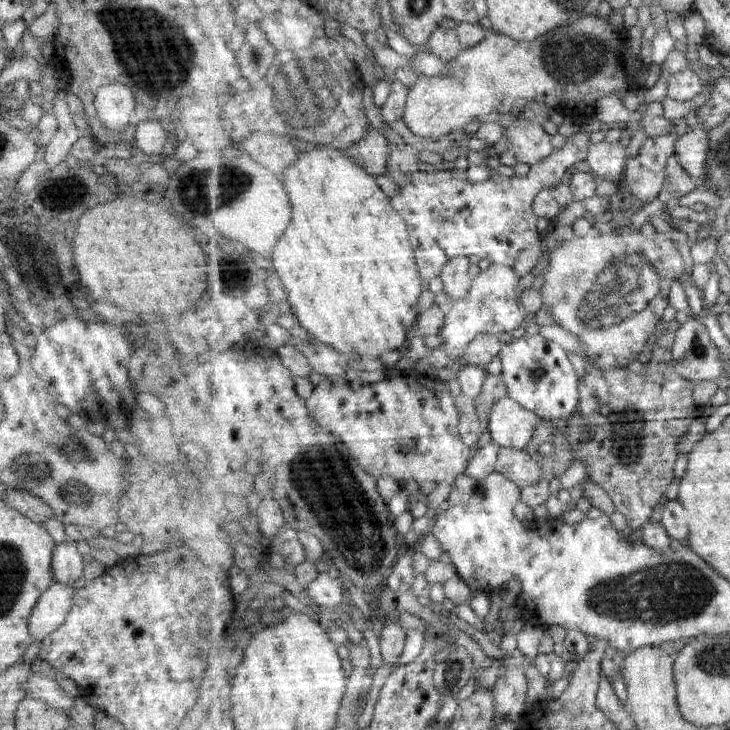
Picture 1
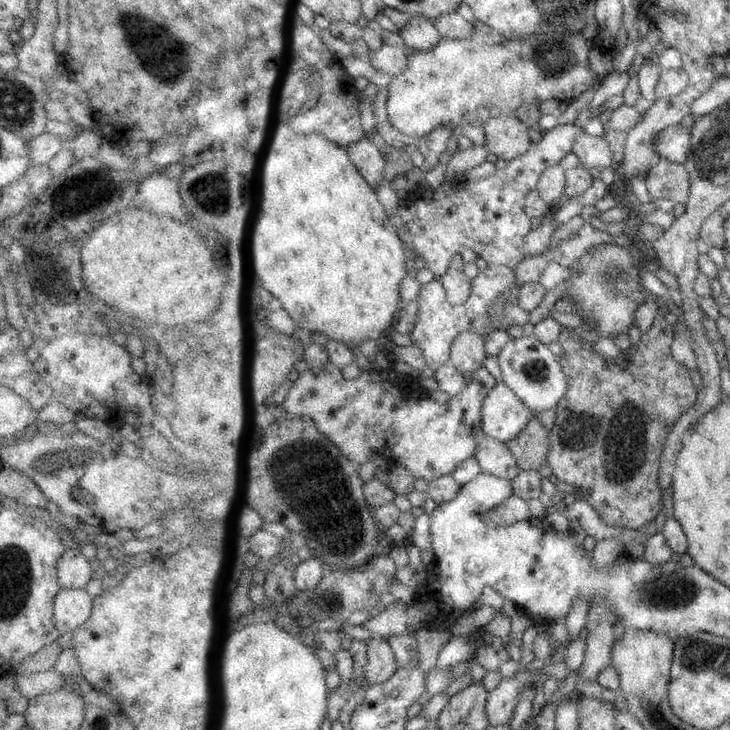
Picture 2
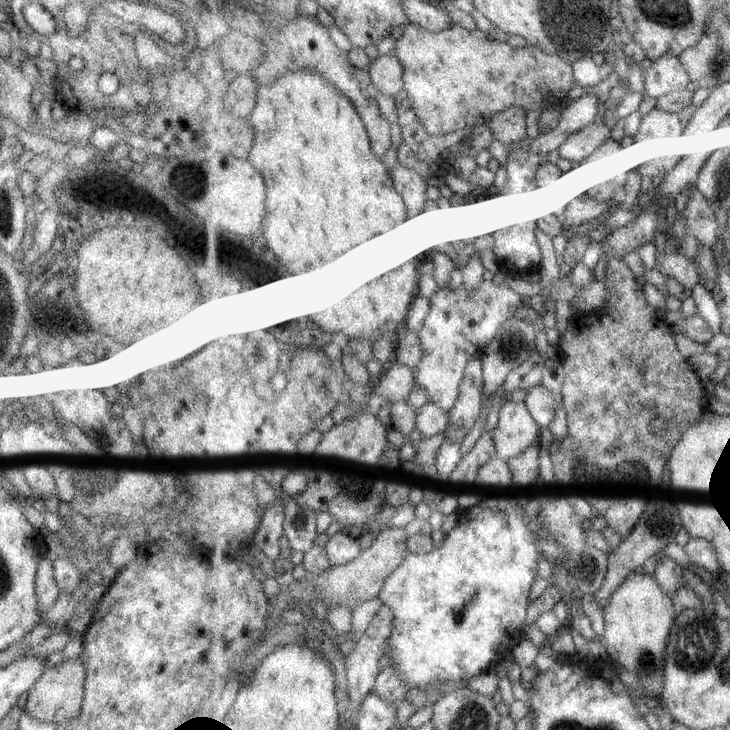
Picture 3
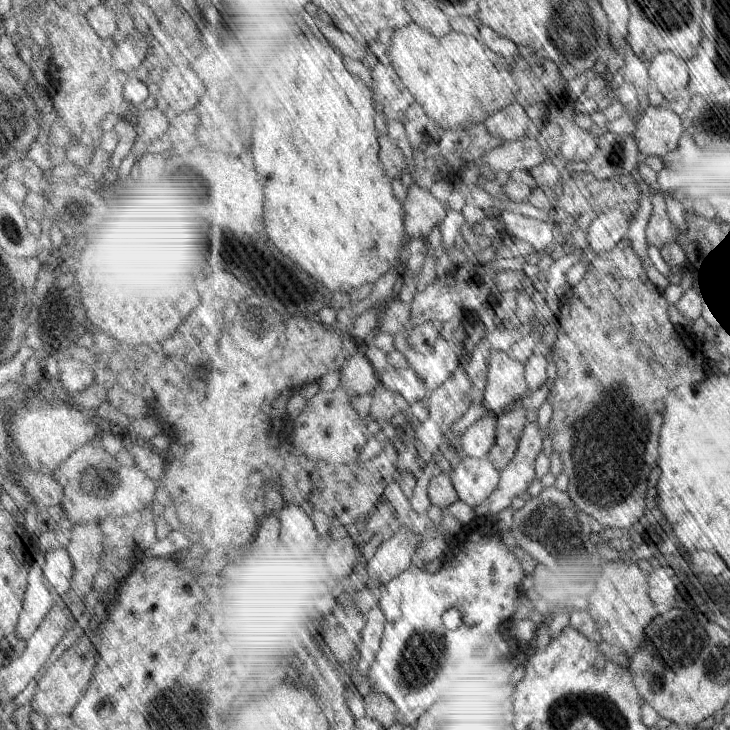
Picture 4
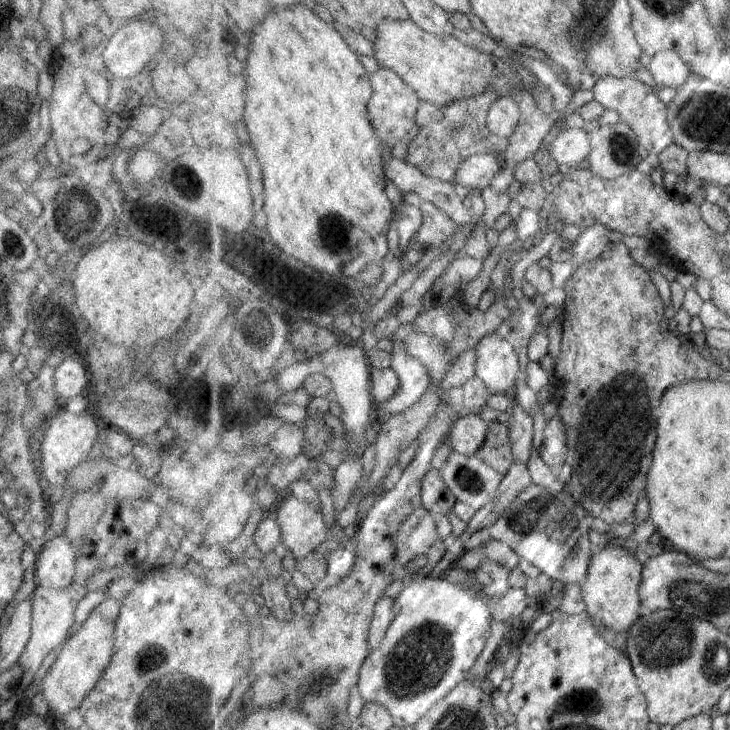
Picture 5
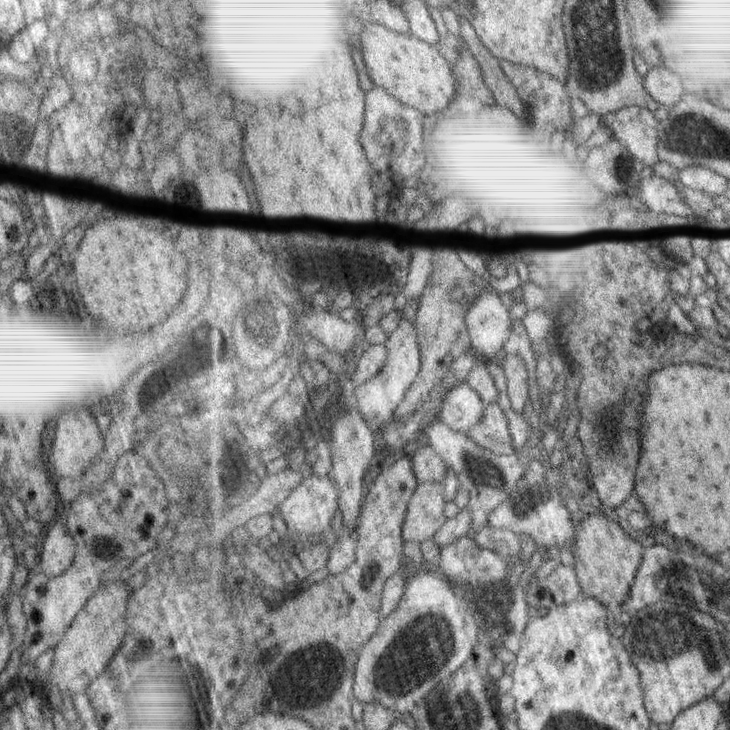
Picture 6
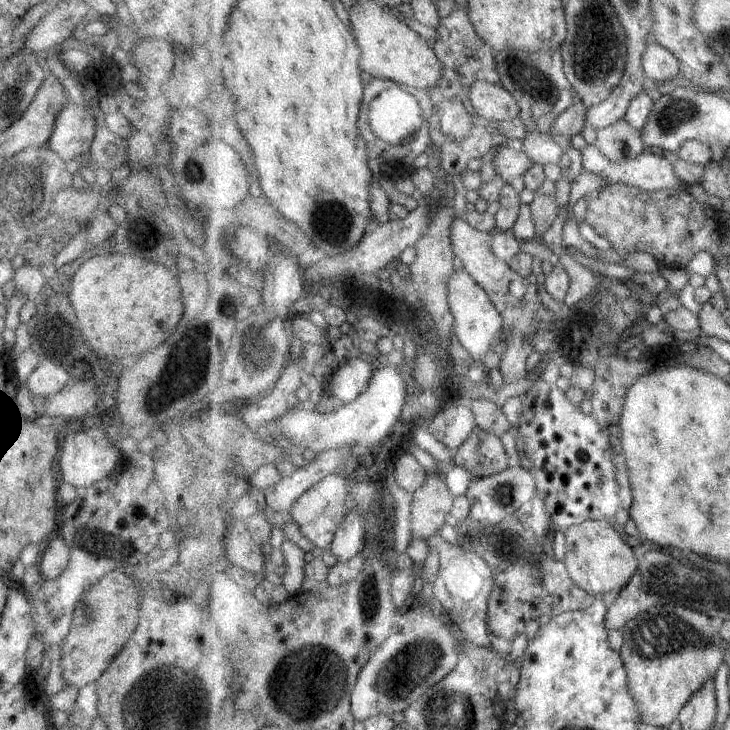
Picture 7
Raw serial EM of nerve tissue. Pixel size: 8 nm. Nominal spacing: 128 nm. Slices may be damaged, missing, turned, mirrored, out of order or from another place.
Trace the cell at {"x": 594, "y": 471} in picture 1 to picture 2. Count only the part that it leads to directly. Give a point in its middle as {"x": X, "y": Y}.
{"x": 612, "y": 428}

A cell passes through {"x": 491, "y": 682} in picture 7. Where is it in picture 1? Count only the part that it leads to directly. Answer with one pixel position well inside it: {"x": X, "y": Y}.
{"x": 474, "y": 718}

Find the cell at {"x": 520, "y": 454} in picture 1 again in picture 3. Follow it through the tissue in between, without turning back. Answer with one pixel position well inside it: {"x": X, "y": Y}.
{"x": 496, "y": 477}

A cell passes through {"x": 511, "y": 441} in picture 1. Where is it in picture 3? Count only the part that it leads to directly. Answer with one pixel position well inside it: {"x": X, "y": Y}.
{"x": 517, "y": 428}

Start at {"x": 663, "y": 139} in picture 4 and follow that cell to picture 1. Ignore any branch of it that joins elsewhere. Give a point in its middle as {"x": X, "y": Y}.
{"x": 693, "y": 149}

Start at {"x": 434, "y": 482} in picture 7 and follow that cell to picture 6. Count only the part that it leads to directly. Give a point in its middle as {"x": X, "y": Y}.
{"x": 426, "y": 515}

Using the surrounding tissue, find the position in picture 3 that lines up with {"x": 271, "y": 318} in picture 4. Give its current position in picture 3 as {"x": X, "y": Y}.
{"x": 277, "y": 354}

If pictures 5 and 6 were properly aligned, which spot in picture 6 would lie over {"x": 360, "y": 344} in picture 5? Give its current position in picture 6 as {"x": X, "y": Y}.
{"x": 362, "y": 323}

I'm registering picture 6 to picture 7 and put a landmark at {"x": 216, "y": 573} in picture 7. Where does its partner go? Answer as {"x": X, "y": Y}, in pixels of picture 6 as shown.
{"x": 217, "y": 565}

